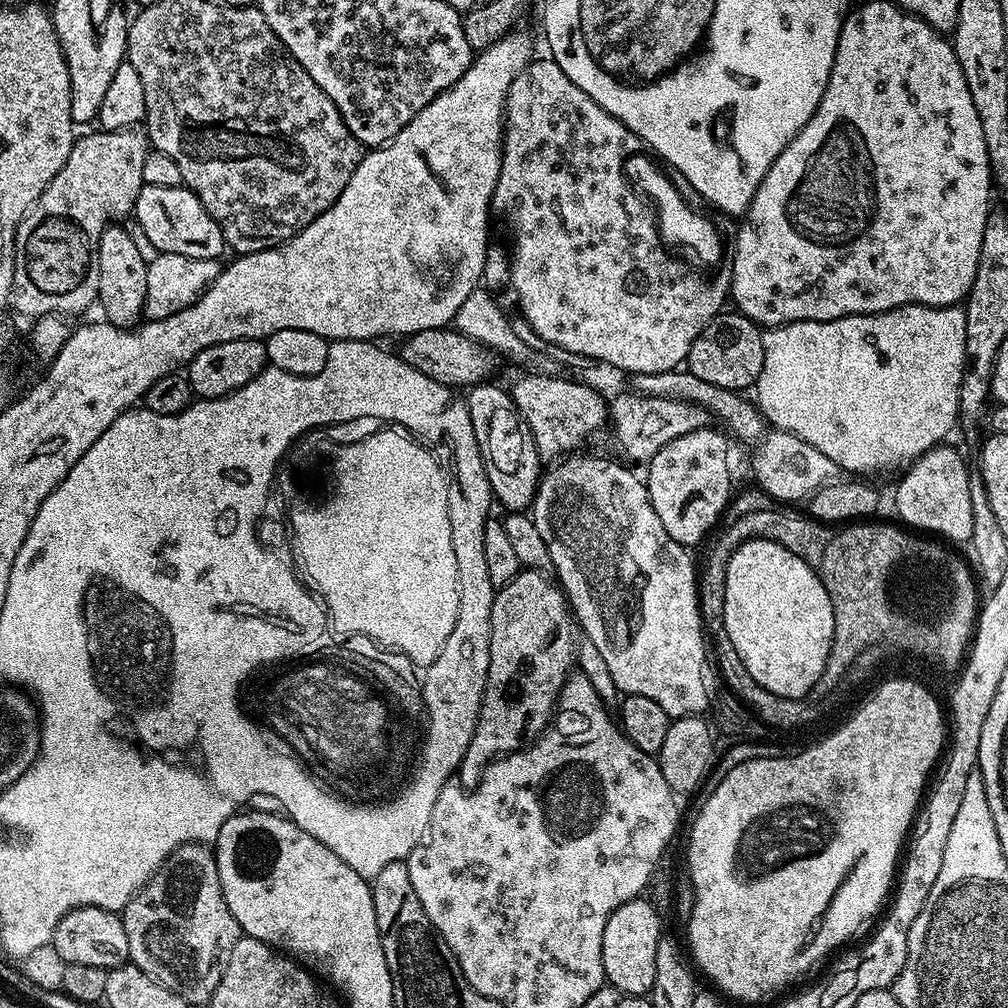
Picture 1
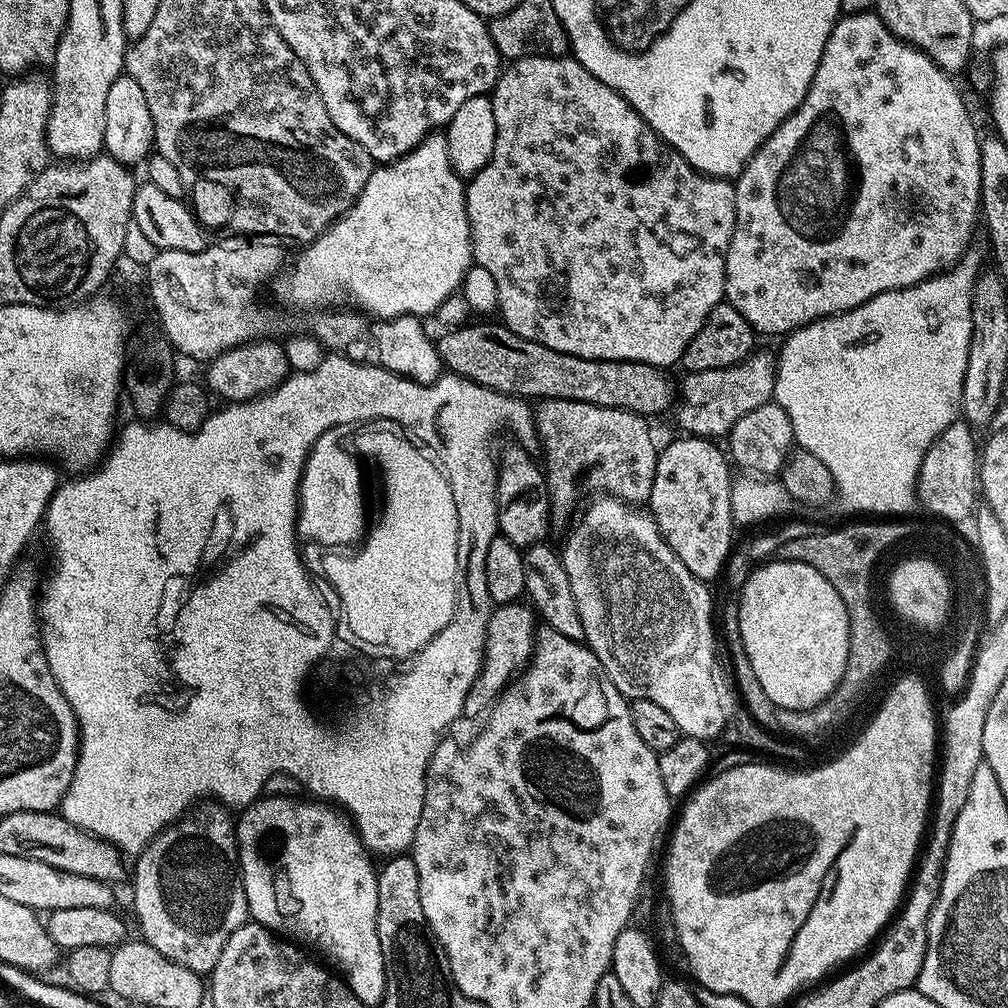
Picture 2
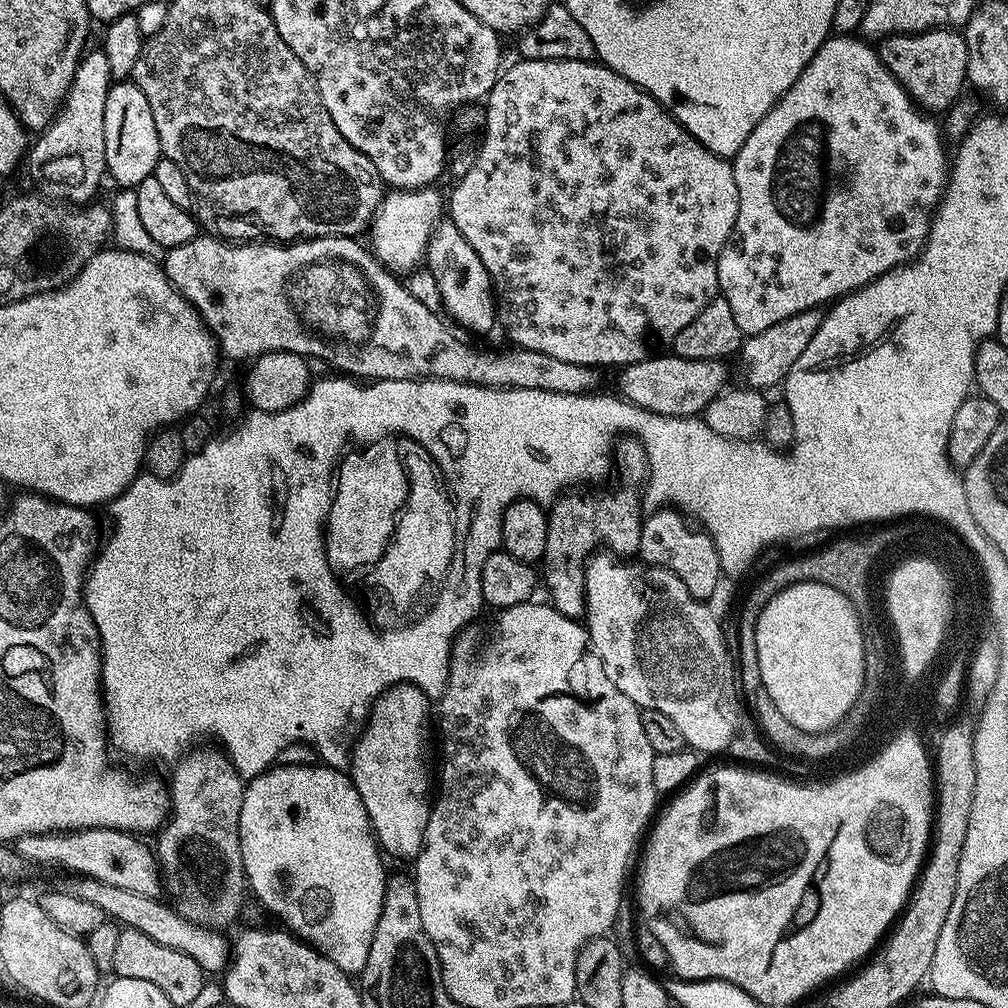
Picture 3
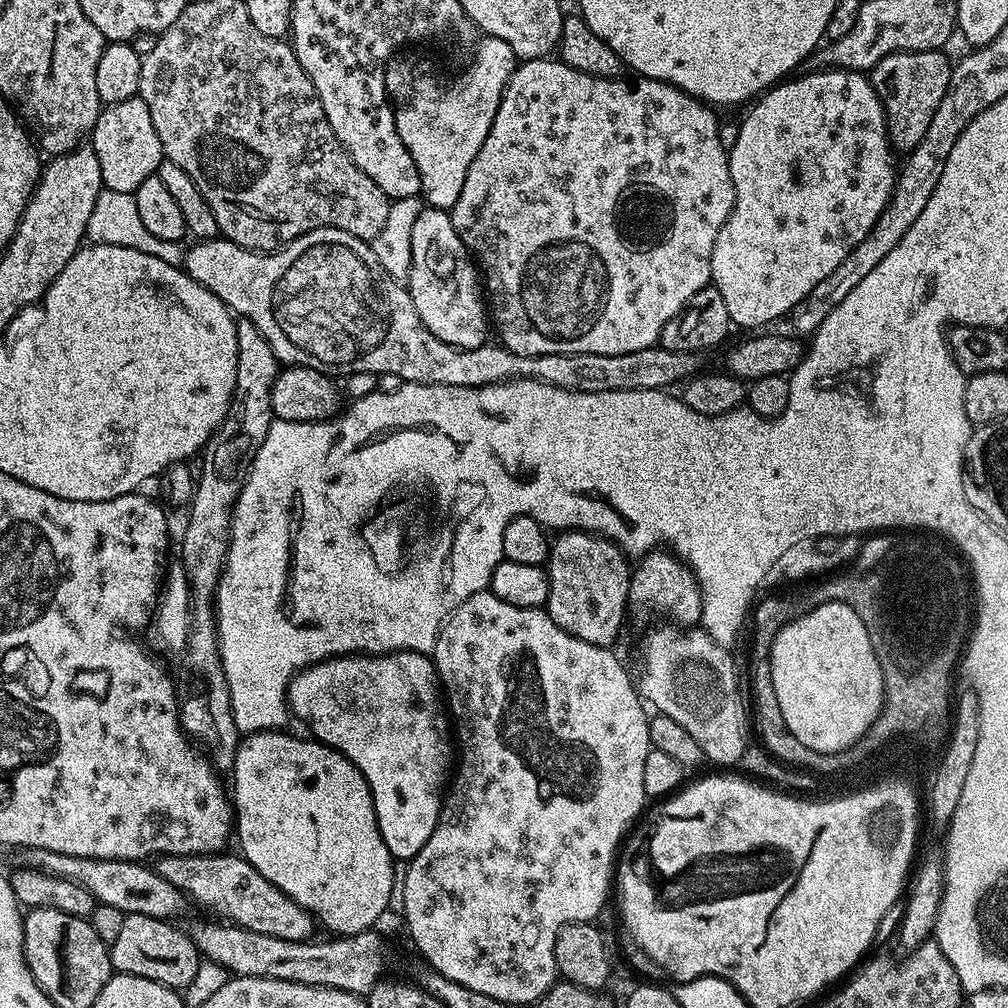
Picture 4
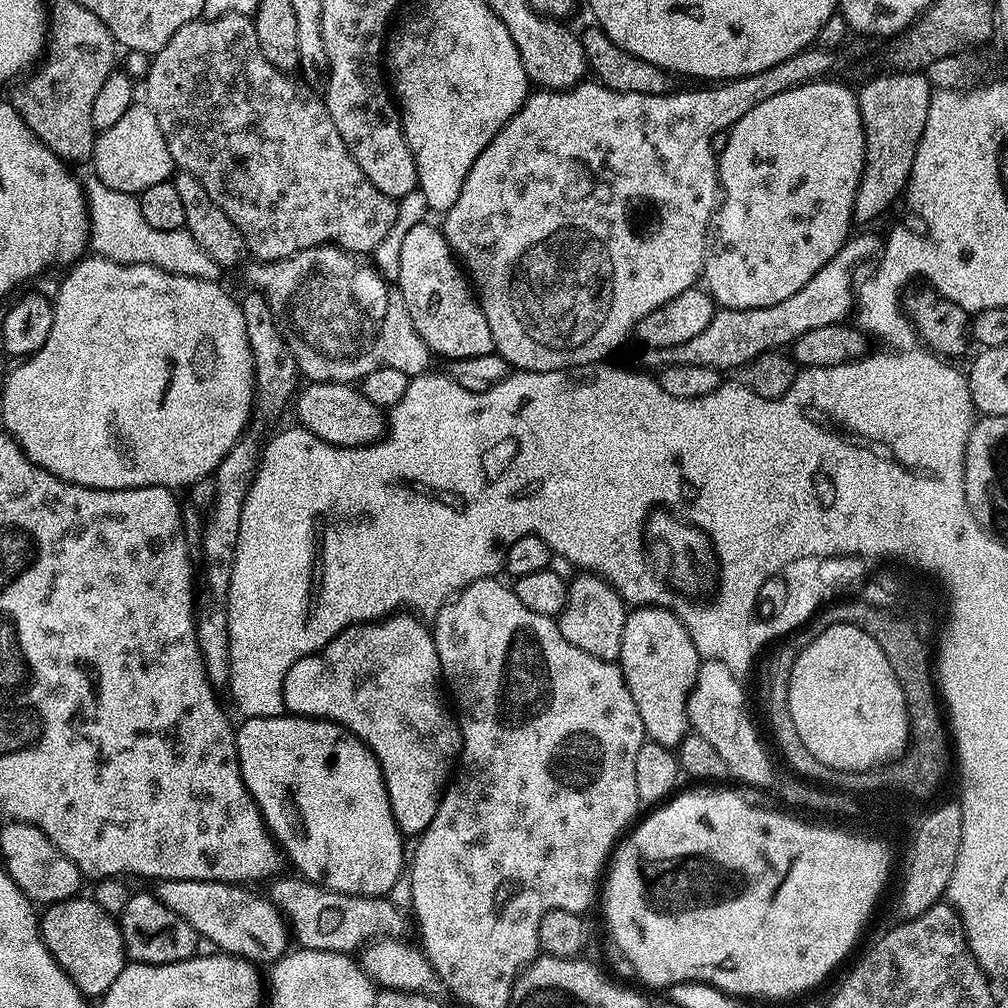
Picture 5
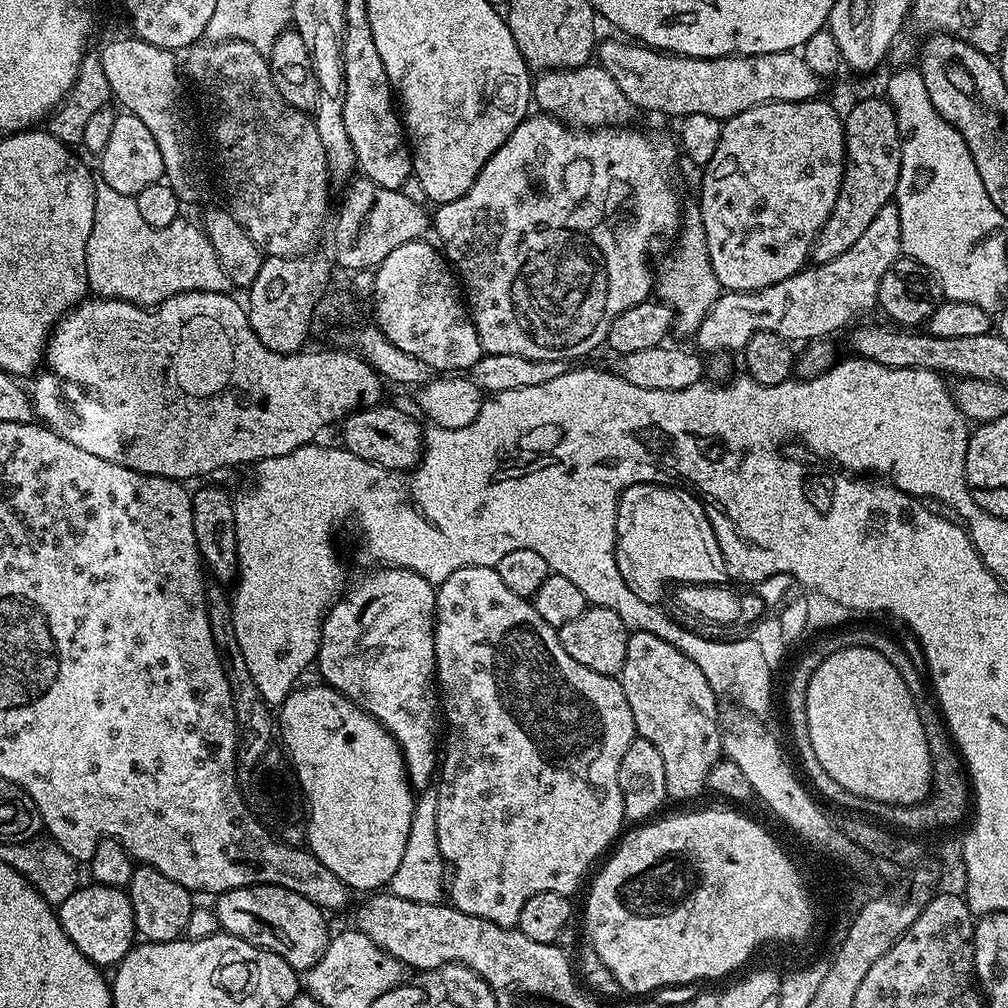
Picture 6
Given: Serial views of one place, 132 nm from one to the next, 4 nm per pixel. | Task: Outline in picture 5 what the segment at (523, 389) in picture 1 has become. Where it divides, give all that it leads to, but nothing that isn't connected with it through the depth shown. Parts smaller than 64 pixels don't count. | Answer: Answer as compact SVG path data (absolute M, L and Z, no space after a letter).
M576 574L568 585L568 601L558 617L562 638L594 658L613 662L619 661L622 650L622 626L626 626L629 609L624 599L609 586L602 576L595 574Z

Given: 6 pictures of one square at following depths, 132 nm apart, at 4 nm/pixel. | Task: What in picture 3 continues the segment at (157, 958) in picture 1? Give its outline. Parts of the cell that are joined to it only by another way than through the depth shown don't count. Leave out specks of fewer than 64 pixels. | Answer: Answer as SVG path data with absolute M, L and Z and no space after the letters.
M219 747L195 748L188 750L193 752L185 751L175 761L176 769L172 772L172 780L170 779L170 815L168 823L155 837L157 840L154 851L162 873L163 891L172 895L171 903L180 917L203 928L228 930L240 916L244 892L246 896L246 877L240 845L240 815L246 780L238 774L232 761Z

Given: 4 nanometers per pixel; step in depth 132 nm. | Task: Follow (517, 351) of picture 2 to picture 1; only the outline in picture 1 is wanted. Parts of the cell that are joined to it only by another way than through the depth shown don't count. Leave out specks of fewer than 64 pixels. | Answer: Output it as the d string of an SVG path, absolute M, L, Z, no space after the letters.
M452 326L415 332L401 344L404 344L398 348L401 359L414 366L414 370L422 370L426 378L434 378L434 382L445 384L447 388L467 390L493 379L497 353L479 341L461 335Z

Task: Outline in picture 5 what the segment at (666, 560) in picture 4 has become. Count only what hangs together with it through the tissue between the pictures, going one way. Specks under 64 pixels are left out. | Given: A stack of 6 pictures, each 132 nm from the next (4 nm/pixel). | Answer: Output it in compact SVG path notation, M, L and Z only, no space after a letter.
M633 607L626 618L626 626L622 626L622 650L618 663L630 690L630 698L634 698L634 706L638 706L638 718L642 718L645 737L653 744L673 750L679 748L690 732L688 696L696 685L696 675L702 663L700 652L694 646L684 623L671 608Z

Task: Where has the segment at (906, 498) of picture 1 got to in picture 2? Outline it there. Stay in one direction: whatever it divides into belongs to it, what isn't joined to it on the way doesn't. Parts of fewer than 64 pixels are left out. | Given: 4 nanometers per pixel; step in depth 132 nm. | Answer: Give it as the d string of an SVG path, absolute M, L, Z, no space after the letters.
M963 422L951 424L936 441L928 447L928 453L922 458L920 473L916 479L916 499L919 507L925 508L933 517L939 518L944 522L955 522L954 520L964 520L973 515L974 509L978 504L978 485L980 482L980 454L978 440L974 437L973 429Z

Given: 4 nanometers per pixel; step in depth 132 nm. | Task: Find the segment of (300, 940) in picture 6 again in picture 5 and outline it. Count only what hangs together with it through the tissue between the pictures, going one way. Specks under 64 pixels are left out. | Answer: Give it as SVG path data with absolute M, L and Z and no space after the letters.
M162 880L155 885L154 895L174 914L194 926L197 937L210 938L221 953L240 956L243 960L275 962L289 951L290 929L267 895L251 892L251 887L223 884L213 880Z

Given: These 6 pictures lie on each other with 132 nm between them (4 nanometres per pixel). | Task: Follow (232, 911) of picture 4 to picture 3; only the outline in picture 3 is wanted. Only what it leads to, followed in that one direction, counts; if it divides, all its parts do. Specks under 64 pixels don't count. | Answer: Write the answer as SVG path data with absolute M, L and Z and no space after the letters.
M80 828L77 832L31 832L14 841L16 853L26 862L50 864L66 868L66 872L77 876L93 876L98 882L110 882L122 890L134 890L137 894L150 894L159 897L162 892L162 873L156 862L156 853L143 844L139 835L113 828Z

